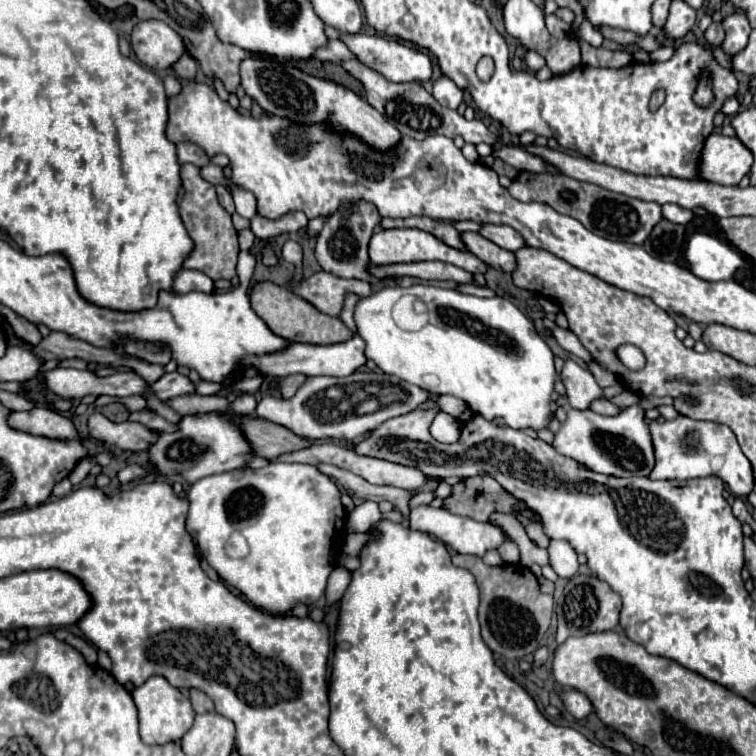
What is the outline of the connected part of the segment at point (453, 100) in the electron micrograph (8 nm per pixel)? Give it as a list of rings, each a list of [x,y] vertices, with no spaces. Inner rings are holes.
[[[439,78],[433,82],[433,96],[435,100],[445,106],[445,108],[451,108],[451,110],[457,110],[459,104],[465,102],[463,98],[463,90],[449,78]]]

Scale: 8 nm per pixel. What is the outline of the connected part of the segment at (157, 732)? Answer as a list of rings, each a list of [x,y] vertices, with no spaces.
[[[153,676],[143,686],[137,686],[131,692],[137,710],[139,710],[139,734],[145,744],[167,744],[167,742],[179,742],[183,734],[193,726],[195,712],[189,706],[189,698],[183,696],[175,686],[169,682],[163,682],[163,678]]]

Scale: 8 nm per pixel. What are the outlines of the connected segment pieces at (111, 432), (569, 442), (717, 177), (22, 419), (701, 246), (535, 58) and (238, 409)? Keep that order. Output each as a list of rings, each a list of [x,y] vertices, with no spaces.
[[[91,414],[89,430],[95,440],[101,440],[101,442],[107,442],[111,446],[117,446],[121,450],[131,450],[131,452],[149,450],[159,438],[155,430],[139,422],[113,424],[103,414]]]
[[[635,404],[625,408],[619,416],[601,416],[591,410],[567,410],[567,420],[561,424],[561,430],[555,434],[553,448],[569,456],[593,472],[609,474],[617,478],[629,476],[649,476],[655,468],[655,450],[649,426],[645,424],[645,410]]]
[[[711,134],[705,140],[701,178],[725,186],[737,186],[753,166],[753,152],[739,140],[723,134]]]
[[[35,406],[29,412],[9,412],[7,422],[11,428],[23,430],[23,432],[29,432],[35,436],[61,438],[61,440],[77,438],[73,422],[67,416],[55,412],[47,406]]]
[[[701,232],[689,238],[685,248],[685,262],[689,264],[689,270],[705,282],[731,280],[735,270],[743,266],[743,258],[737,250]]]
[[[529,50],[529,52],[526,52],[524,60],[527,67],[533,72],[537,72],[545,66],[543,56],[541,56],[539,52],[535,52],[535,50]]]
[[[239,394],[231,402],[231,410],[235,414],[253,414],[253,410],[255,410],[255,398],[251,394]]]

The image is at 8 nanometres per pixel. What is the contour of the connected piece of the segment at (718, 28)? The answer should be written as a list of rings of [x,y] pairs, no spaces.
[[[713,22],[707,32],[705,32],[705,40],[711,44],[711,46],[721,46],[723,40],[725,40],[725,32],[723,32],[723,26],[719,22]]]

